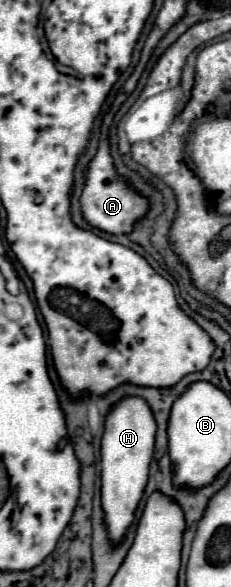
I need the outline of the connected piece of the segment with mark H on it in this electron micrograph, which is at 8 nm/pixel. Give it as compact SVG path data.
M140 397L122 399L106 417L100 455L102 465L100 501L102 511L106 513L106 529L110 529L110 541L114 541L114 545L118 545L122 537L126 537L126 531L134 521L134 513L144 495L144 487L148 483L148 469L154 455L154 435L156 435L154 415L148 403Z

